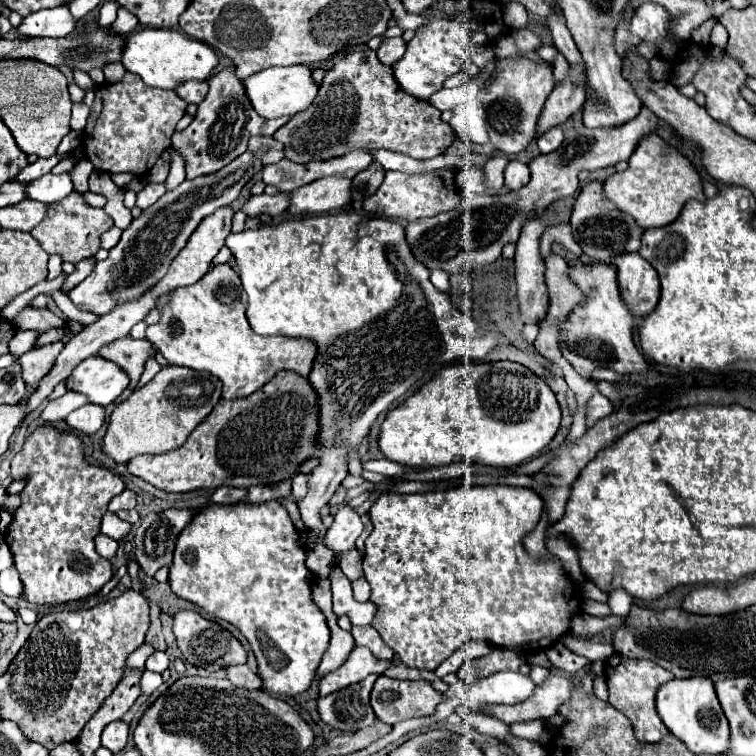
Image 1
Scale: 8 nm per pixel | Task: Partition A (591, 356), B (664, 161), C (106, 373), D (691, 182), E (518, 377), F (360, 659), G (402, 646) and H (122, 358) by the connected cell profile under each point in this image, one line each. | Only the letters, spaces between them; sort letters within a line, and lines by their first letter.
A
B D
C
E
F
G
H

